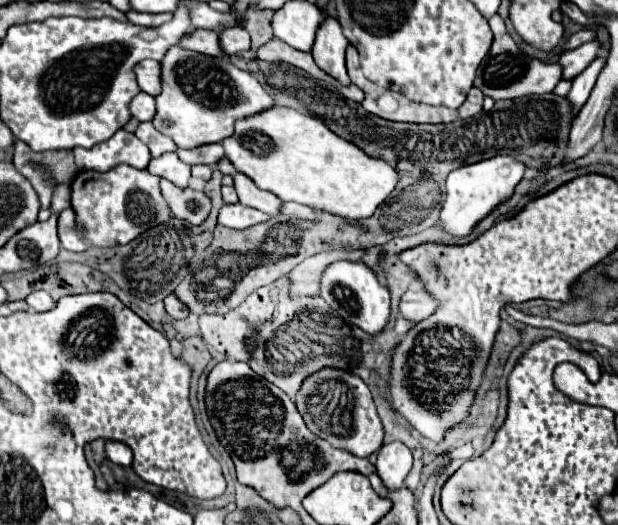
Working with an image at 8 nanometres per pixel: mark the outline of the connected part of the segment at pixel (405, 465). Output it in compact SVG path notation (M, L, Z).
M394 441L382 445L382 449L378 451L376 471L386 489L404 487L404 479L410 469L412 469L412 453L404 443Z

